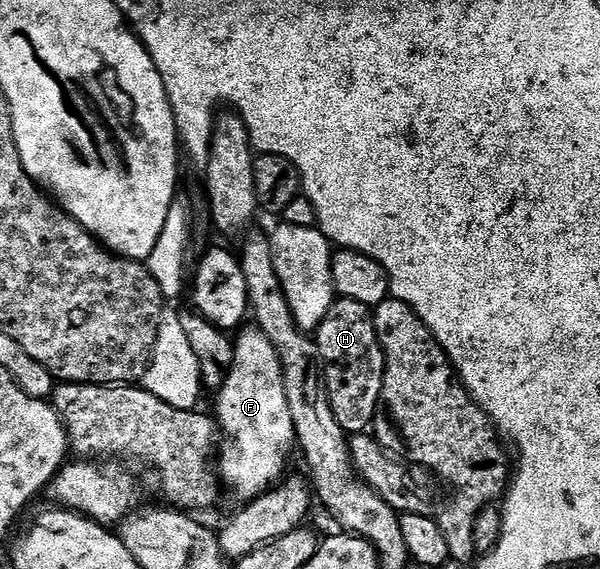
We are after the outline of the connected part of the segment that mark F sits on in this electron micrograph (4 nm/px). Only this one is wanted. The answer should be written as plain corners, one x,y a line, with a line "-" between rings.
241,328
240,338
235,338
234,359
224,386
215,394
214,412
219,432
228,436
224,454
218,457
218,477
227,488
228,485
232,488
240,503
253,501
277,484
288,461
287,453
294,449
296,441
290,403
286,403
284,366
280,364
278,351
259,328
248,328

